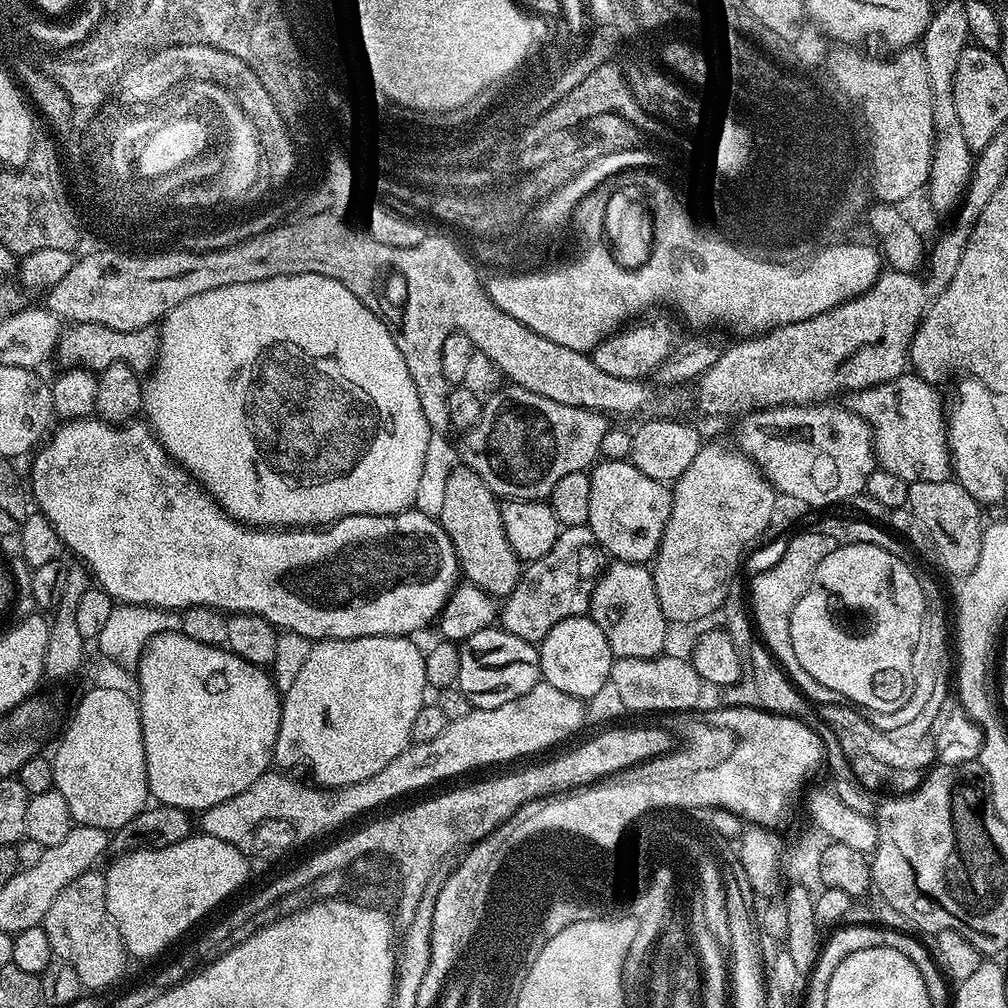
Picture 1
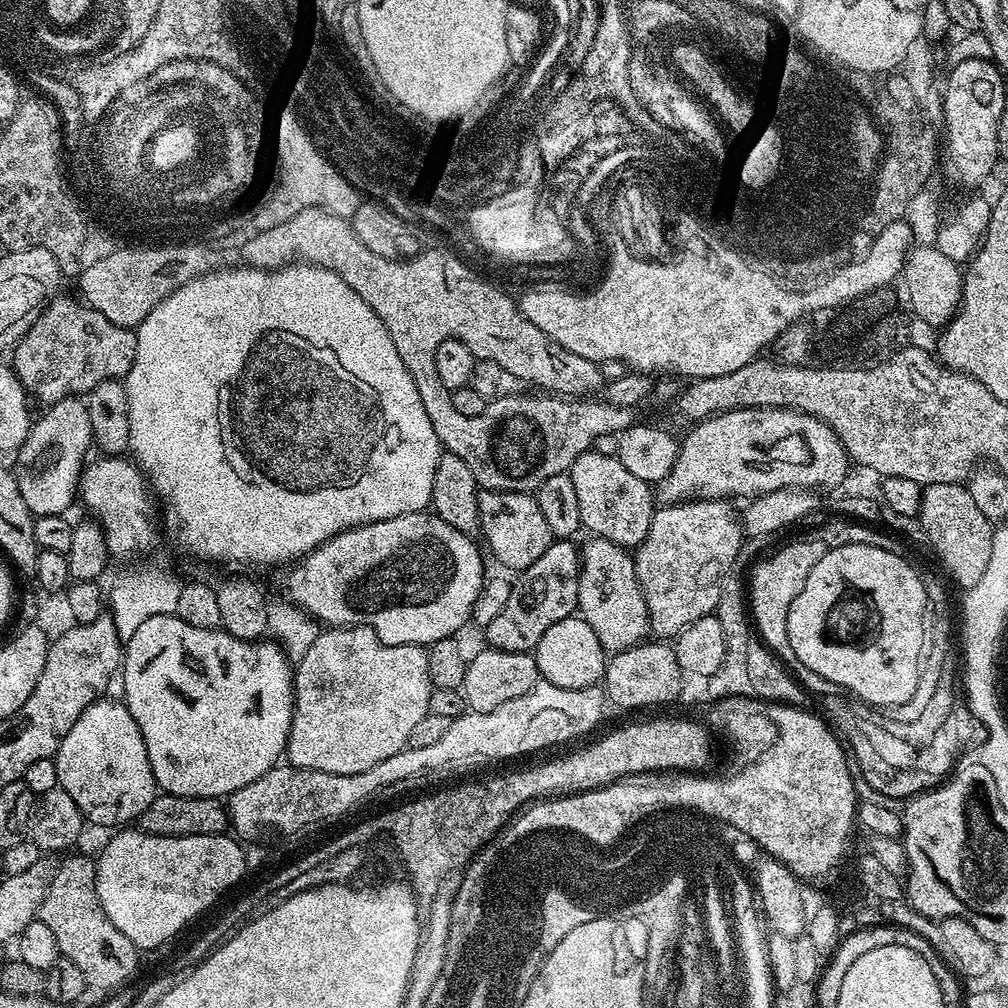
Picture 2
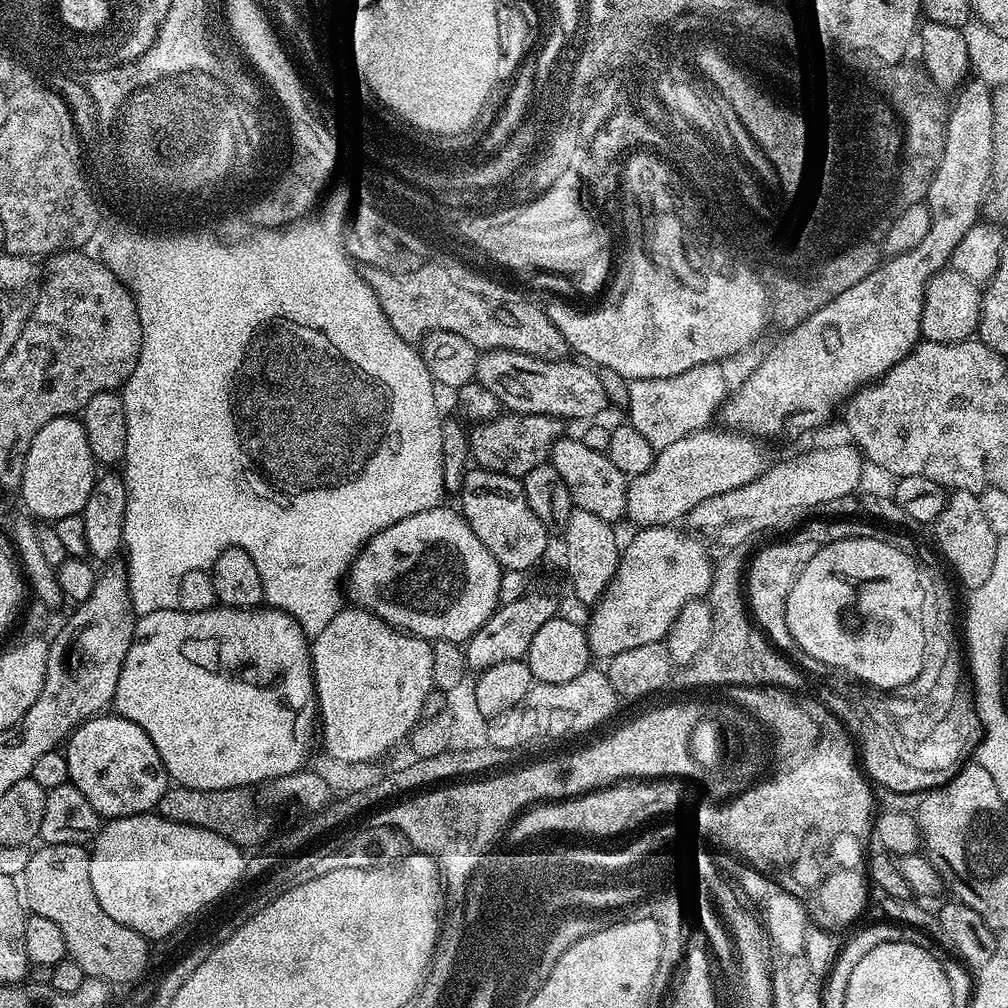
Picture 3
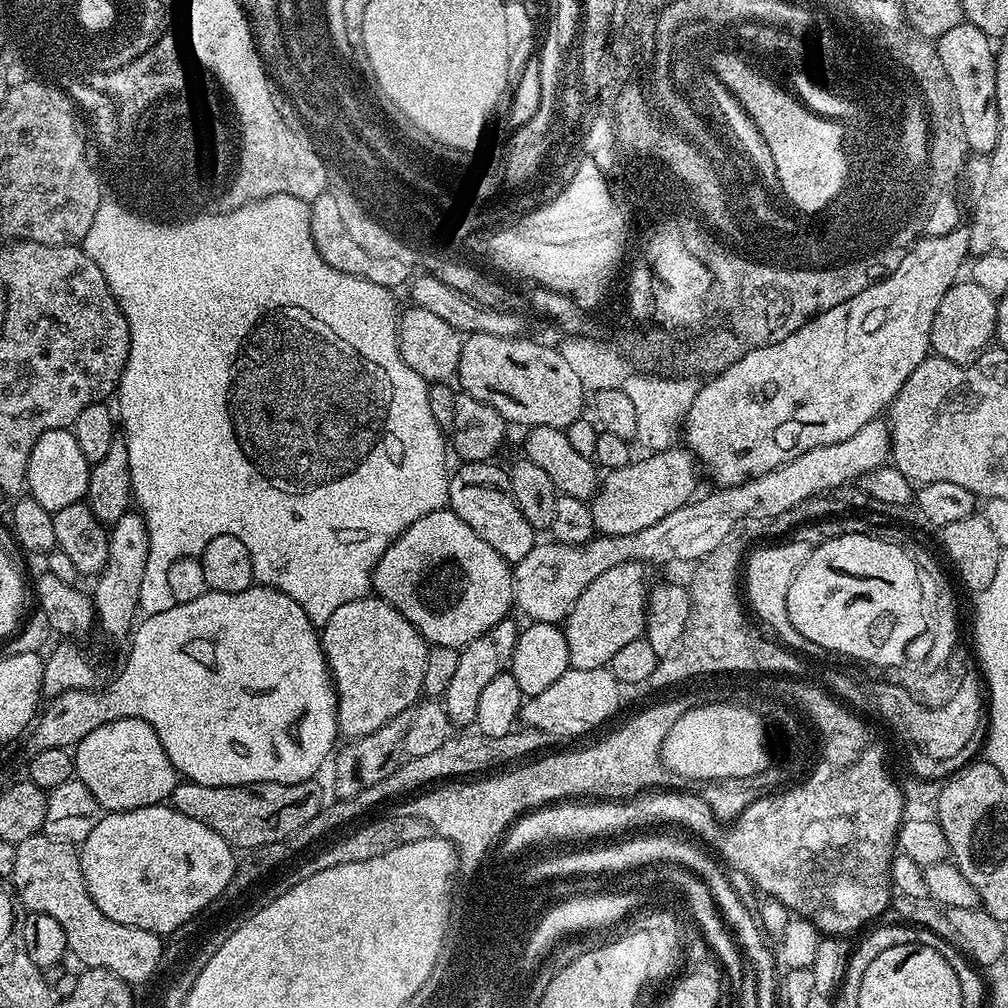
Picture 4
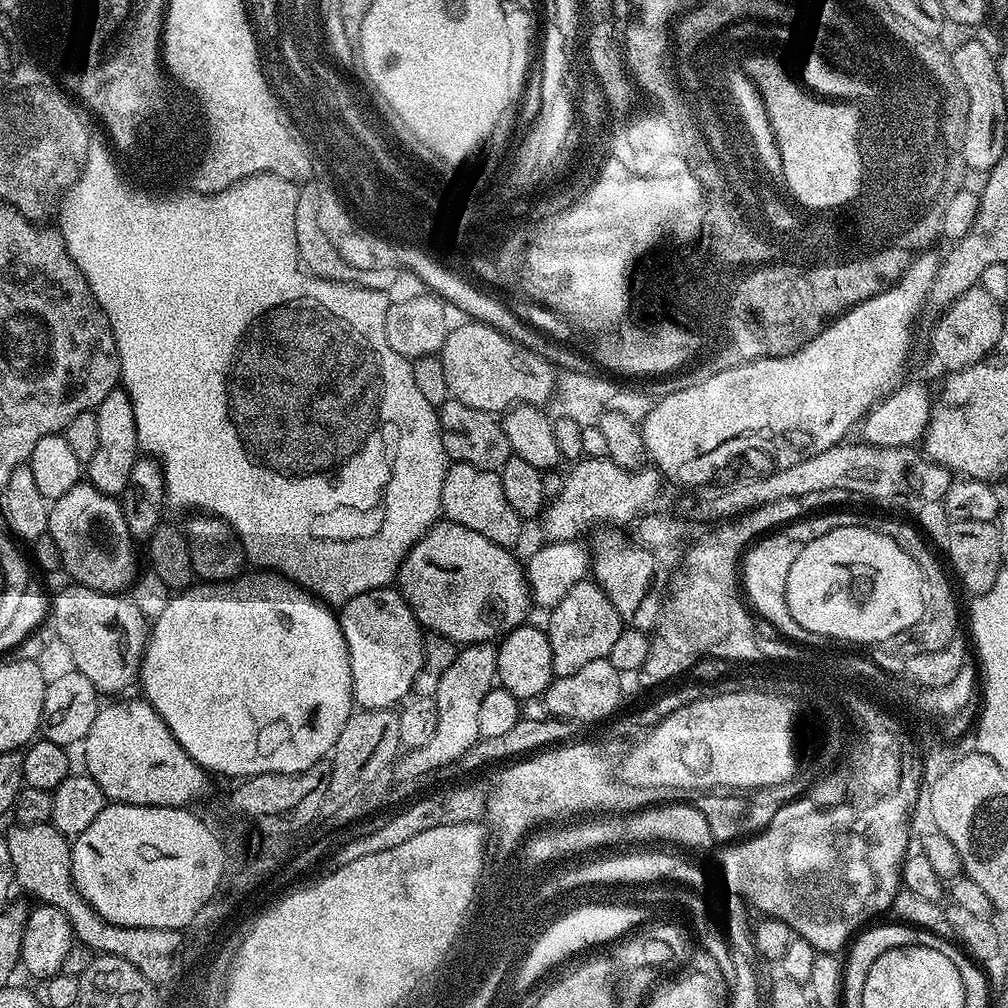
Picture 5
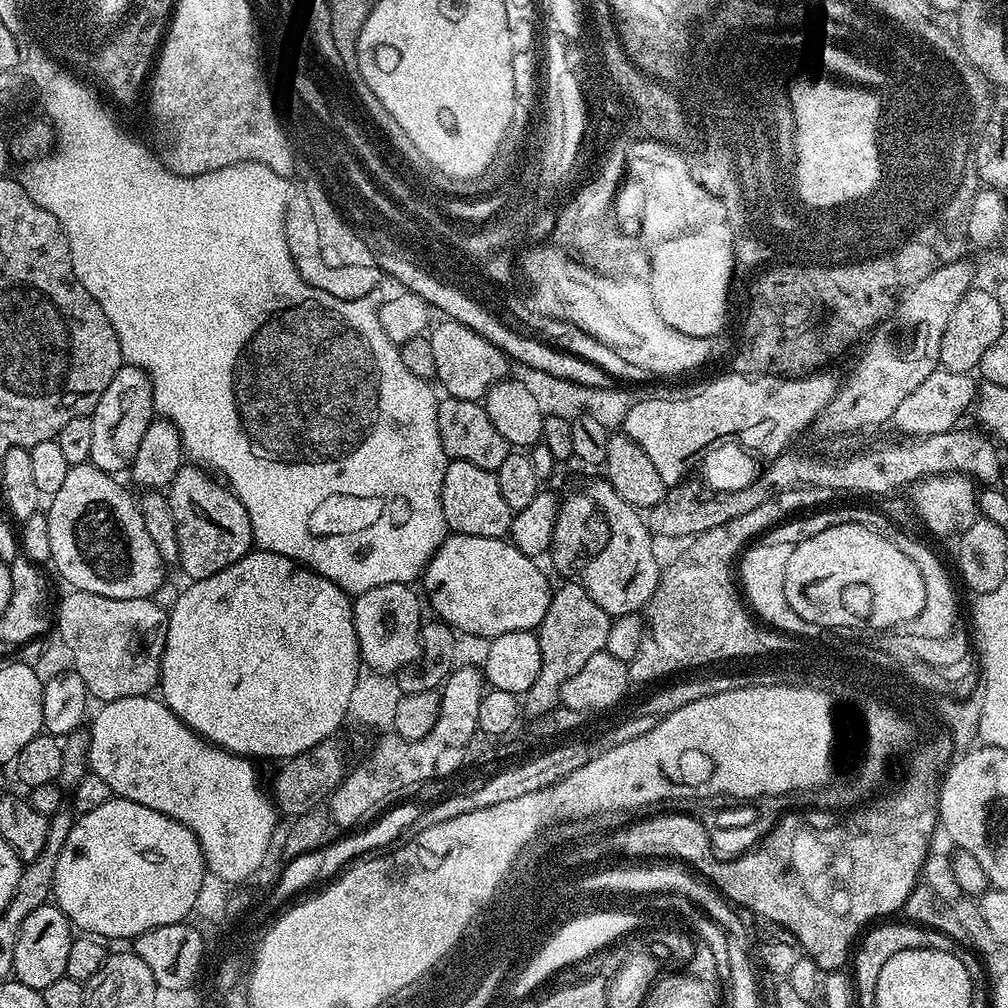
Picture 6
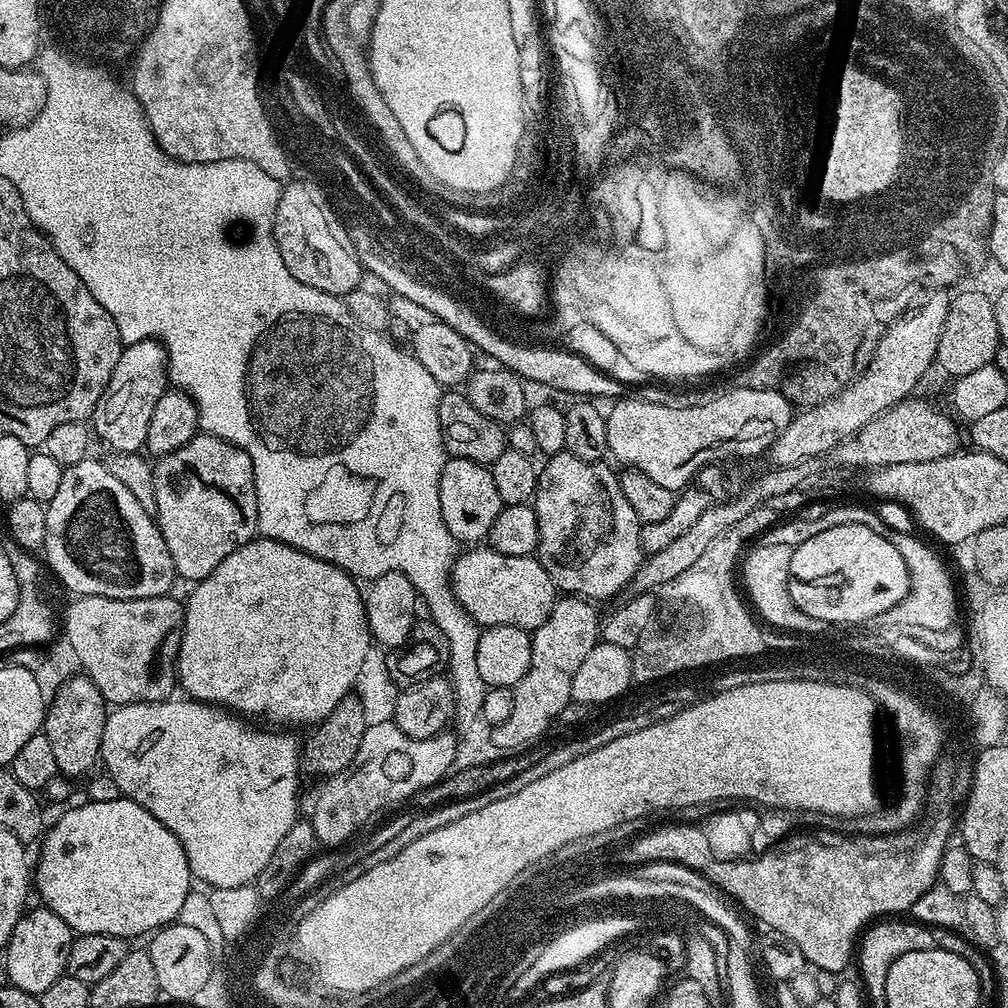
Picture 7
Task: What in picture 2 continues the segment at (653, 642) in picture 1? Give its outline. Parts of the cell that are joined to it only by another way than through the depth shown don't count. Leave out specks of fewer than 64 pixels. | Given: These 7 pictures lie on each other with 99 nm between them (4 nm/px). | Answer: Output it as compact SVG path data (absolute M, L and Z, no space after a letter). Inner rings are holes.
M597 535L589 538L590 540L586 541L584 546L582 544L580 548L581 565L577 611L581 619L584 619L594 630L594 634L597 635L599 644L604 648L605 653L615 654L641 643L649 635L648 607L646 606L645 596L640 589L633 555L610 539Z

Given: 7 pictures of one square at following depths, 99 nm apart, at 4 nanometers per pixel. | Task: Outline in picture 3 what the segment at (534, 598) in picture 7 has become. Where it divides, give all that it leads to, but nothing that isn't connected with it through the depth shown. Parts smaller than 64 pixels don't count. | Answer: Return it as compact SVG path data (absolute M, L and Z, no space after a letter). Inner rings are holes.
M437 506L422 510L368 539L346 576L355 607L373 612L379 620L429 642L454 640L467 642L491 618L500 604L499 562L478 542L474 530L455 507Z

